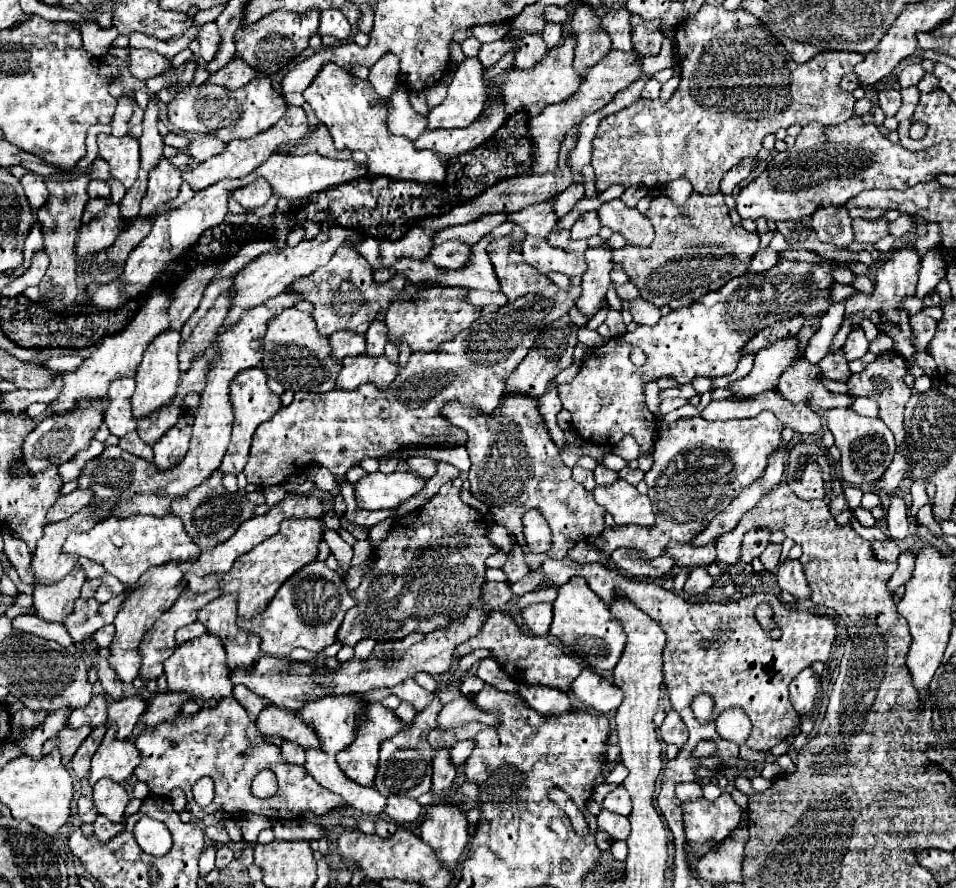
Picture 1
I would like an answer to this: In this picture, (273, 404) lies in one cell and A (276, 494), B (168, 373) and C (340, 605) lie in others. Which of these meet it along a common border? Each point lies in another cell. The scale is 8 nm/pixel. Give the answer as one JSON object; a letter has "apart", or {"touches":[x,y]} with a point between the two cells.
{"A":"apart","B":"apart","C":"apart"}

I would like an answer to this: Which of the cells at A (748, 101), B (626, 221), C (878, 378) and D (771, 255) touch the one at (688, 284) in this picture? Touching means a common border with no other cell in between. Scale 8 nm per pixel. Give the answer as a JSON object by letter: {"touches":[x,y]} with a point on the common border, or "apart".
{"A":{"touches":[706,194]},"B":{"touches":[653,237]},"C":"apart","D":{"touches":[752,259]}}

